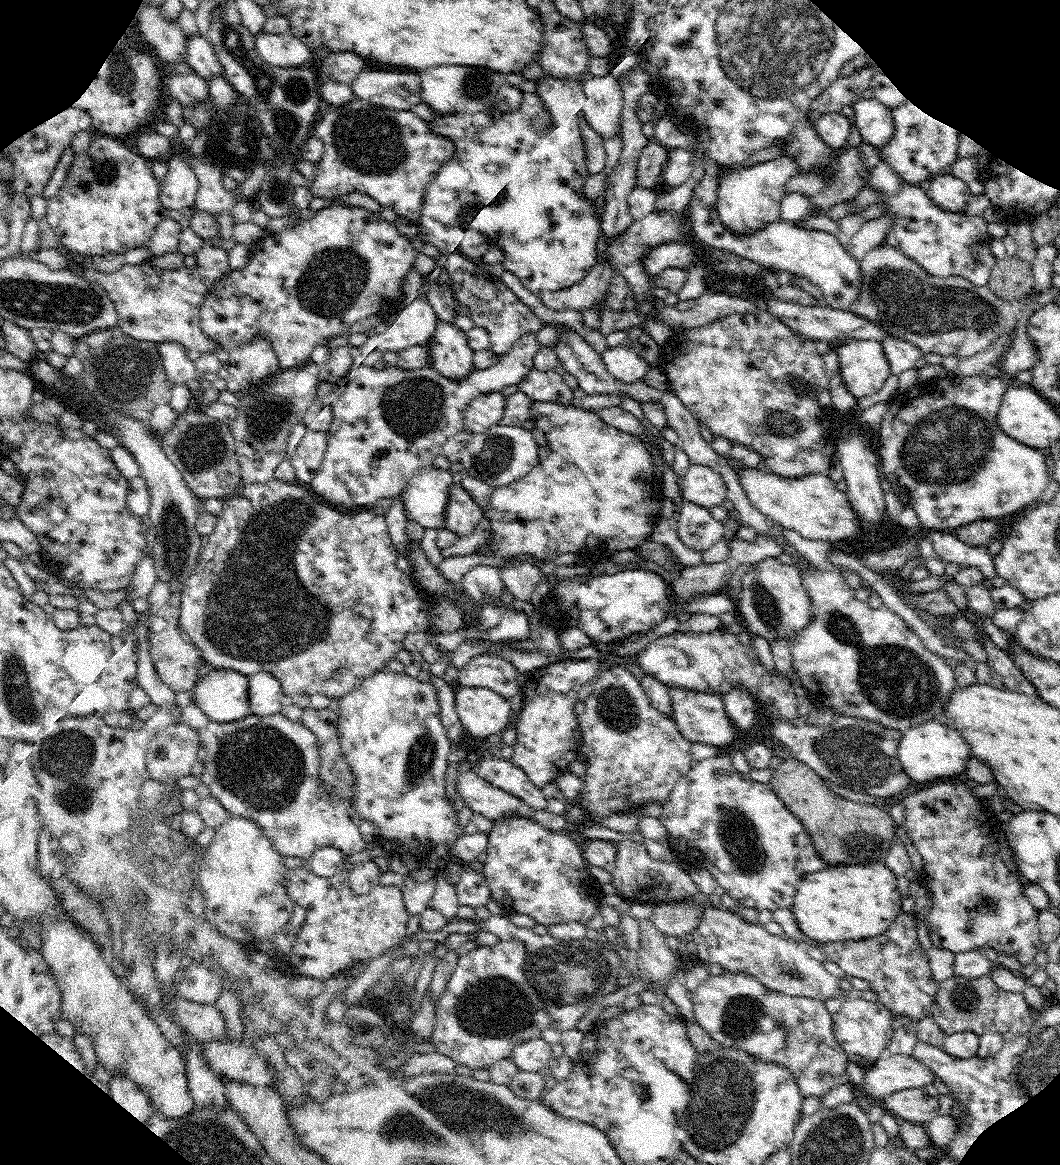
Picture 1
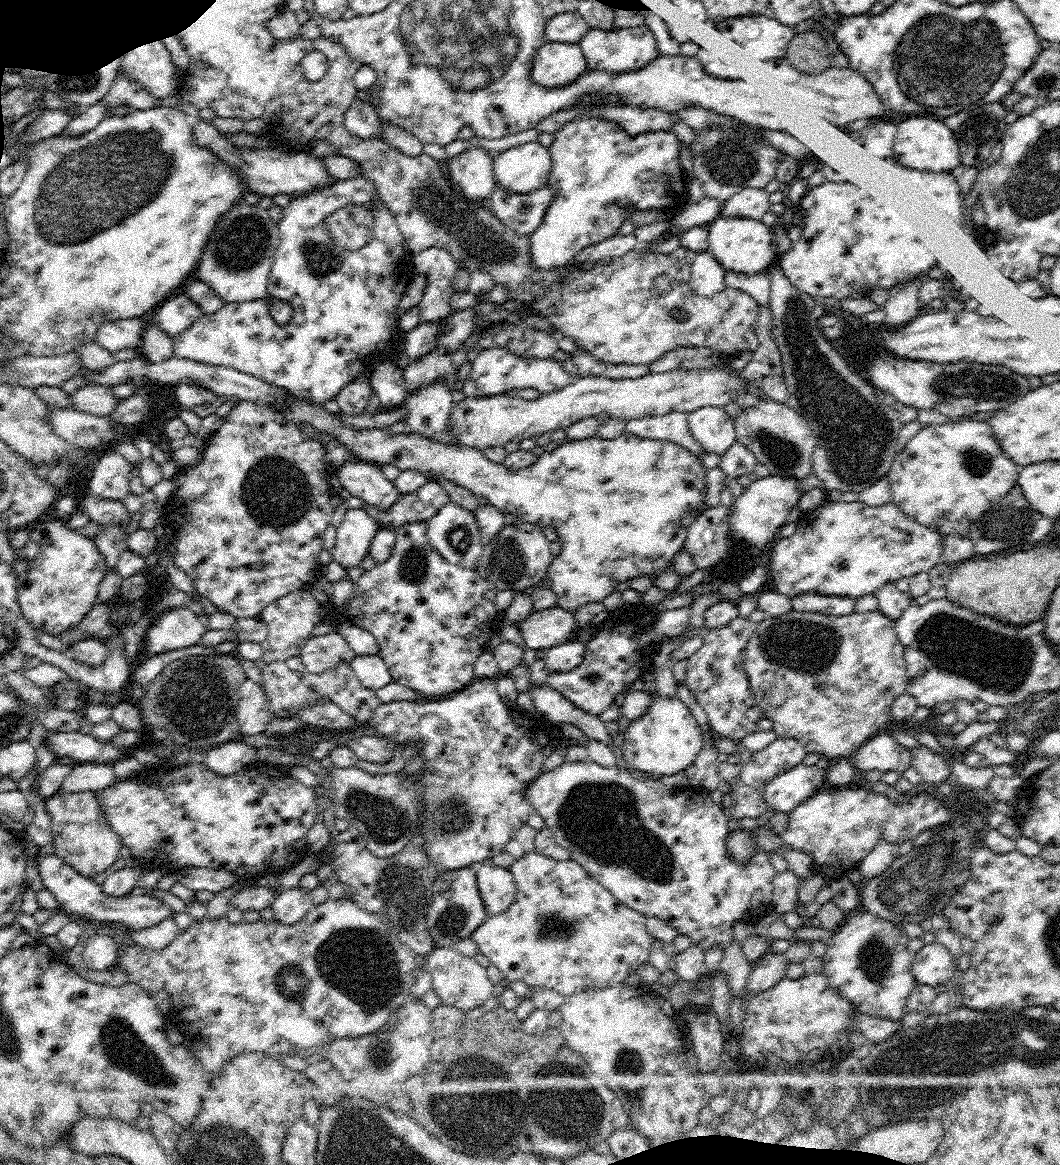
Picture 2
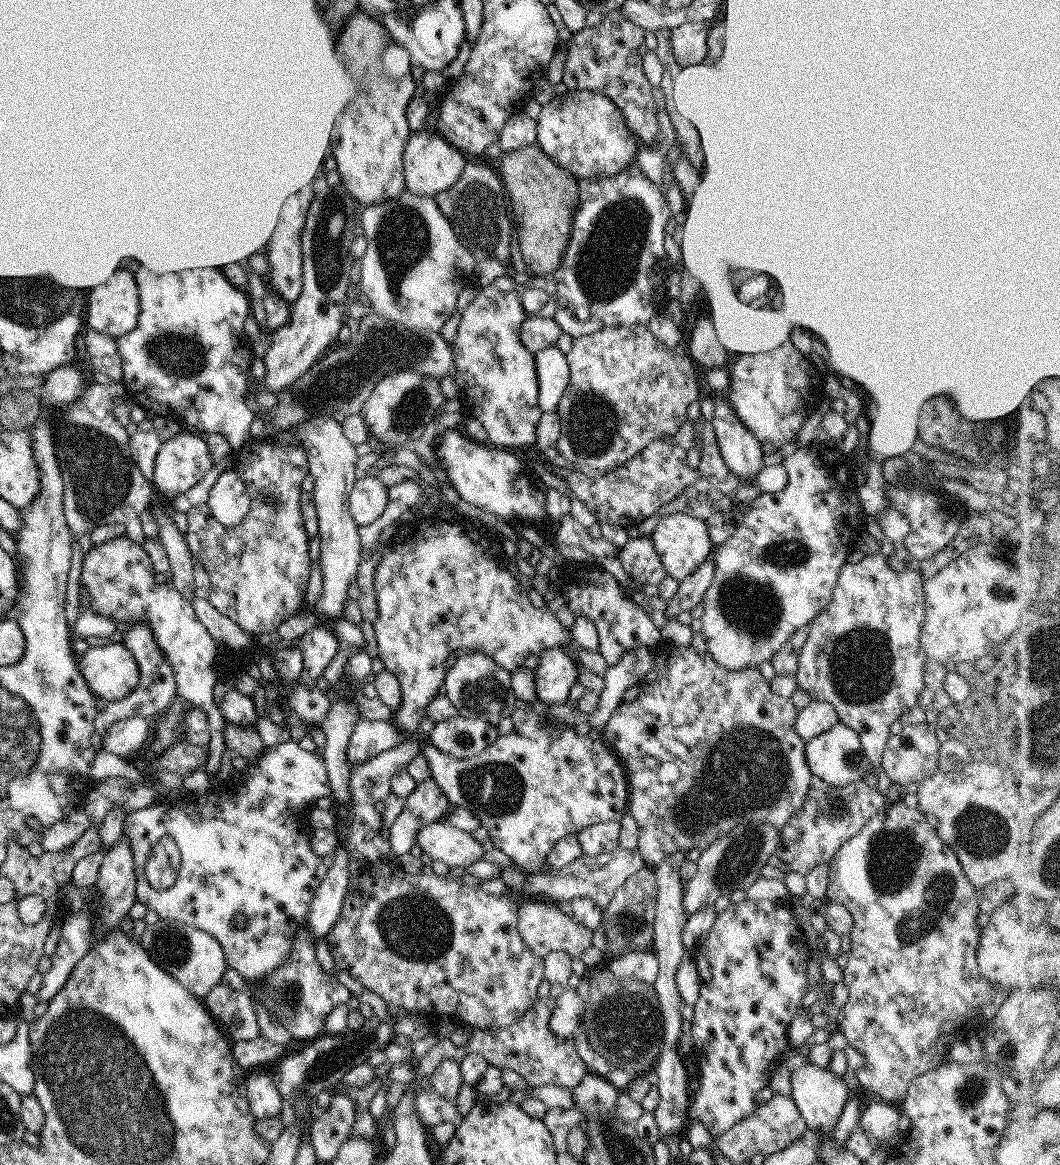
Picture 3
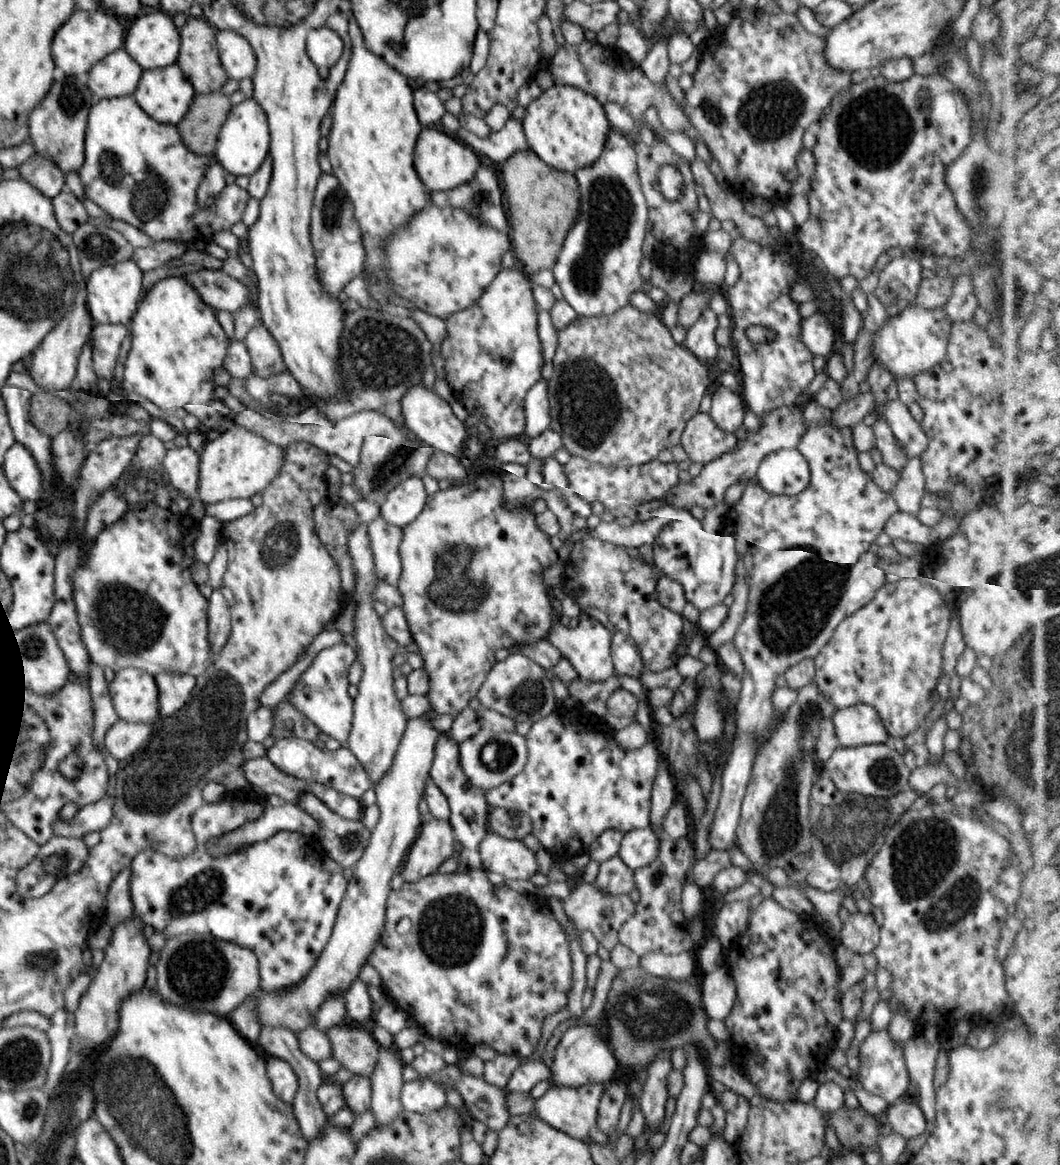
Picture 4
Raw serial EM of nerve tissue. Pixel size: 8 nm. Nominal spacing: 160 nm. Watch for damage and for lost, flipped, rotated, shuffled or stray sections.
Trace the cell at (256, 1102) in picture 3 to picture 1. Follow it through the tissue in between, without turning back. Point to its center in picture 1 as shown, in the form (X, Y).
(283, 50)

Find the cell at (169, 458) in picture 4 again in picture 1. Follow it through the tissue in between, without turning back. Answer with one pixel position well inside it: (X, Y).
(901, 356)

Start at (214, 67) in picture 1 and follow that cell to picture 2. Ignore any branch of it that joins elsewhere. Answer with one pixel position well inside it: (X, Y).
(98, 400)

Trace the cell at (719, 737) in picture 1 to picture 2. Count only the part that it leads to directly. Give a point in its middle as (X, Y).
(834, 606)

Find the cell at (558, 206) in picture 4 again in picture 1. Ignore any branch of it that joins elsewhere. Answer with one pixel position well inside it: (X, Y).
(843, 832)

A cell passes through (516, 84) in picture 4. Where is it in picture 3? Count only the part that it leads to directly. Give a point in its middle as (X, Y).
(518, 40)

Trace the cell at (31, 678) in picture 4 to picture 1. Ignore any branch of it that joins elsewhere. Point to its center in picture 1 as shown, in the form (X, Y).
(832, 129)

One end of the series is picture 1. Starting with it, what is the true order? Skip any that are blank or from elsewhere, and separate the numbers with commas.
1, 3, 2, 4

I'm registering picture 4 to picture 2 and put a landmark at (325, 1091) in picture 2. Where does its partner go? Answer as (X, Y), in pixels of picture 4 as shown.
(1040, 895)

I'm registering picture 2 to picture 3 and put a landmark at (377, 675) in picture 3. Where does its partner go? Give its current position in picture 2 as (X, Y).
(526, 440)

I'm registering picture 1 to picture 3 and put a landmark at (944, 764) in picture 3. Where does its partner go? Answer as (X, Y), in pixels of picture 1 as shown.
(137, 773)

